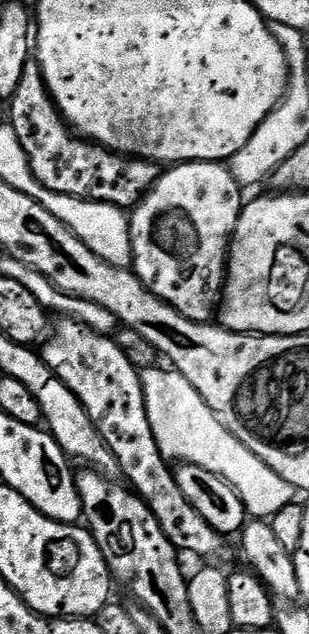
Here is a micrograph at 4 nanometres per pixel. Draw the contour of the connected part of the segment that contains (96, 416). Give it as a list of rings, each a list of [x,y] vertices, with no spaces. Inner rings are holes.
[[[65,317],[60,322],[44,340],[39,351],[41,358],[61,378],[63,385],[67,385],[67,389],[79,397],[95,429],[99,429],[103,441],[107,441],[111,453],[115,453],[120,474],[125,475],[125,481],[132,490],[149,506],[151,513],[155,513],[163,533],[167,533],[167,541],[171,541],[178,552],[185,554],[186,551],[189,555],[205,559],[201,561],[216,560],[213,558],[227,543],[226,536],[211,529],[211,525],[203,521],[199,509],[195,509],[195,505],[183,497],[174,468],[161,452],[151,429],[145,408],[145,390],[141,387],[137,368],[131,365],[116,338],[95,333],[86,323],[75,319]]]

